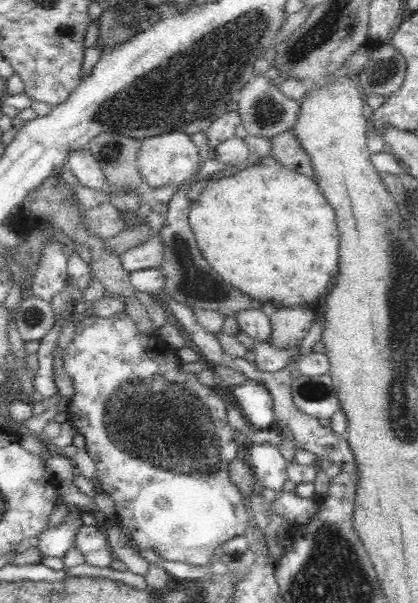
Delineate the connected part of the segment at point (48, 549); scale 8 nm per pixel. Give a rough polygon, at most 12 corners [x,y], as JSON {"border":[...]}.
{"border":[[70,507],[62,524],[32,541],[41,556],[62,556],[74,547],[82,512]]}

